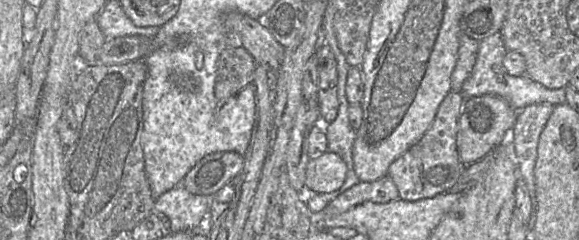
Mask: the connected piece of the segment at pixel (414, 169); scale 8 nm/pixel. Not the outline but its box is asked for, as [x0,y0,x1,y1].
[387,90,465,201]

